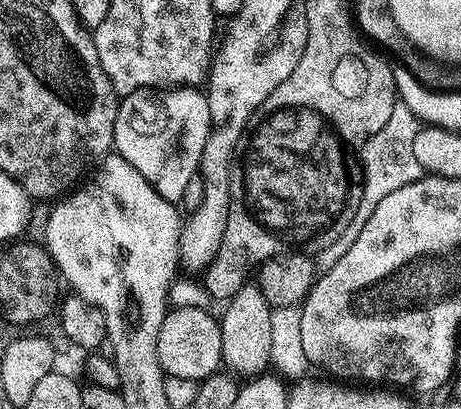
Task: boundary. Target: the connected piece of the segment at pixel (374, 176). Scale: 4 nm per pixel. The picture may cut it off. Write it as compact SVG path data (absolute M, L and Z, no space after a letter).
M396 104L388 122L381 127L381 132L367 138L361 151L363 191L351 215L352 231L358 232L363 227L365 220L373 216L373 208L377 208L377 204L385 200L389 192L397 192L397 188L405 188L405 184L413 184L417 179L424 177L425 172L421 164L417 164L417 156L413 156L413 140L417 140L419 129L421 129L419 117L407 106Z

